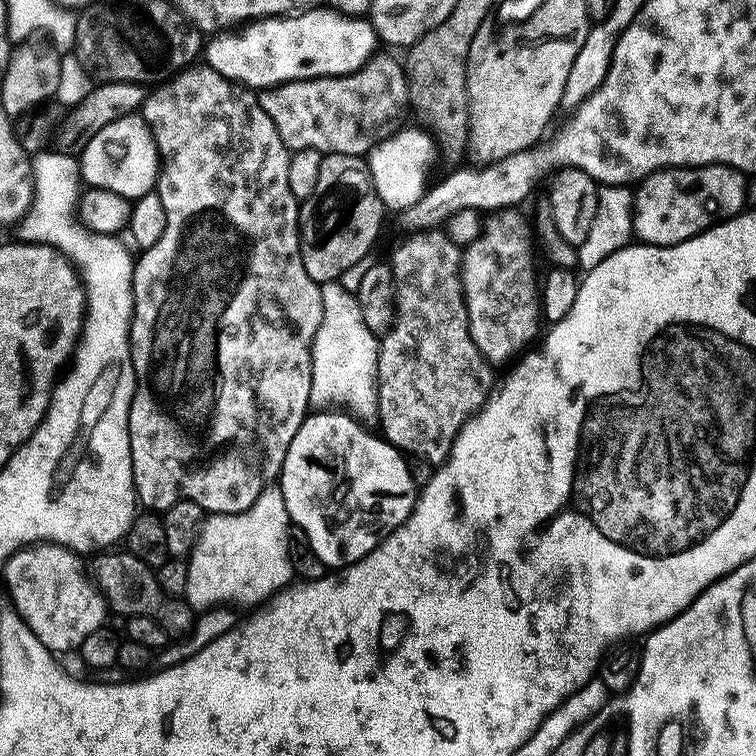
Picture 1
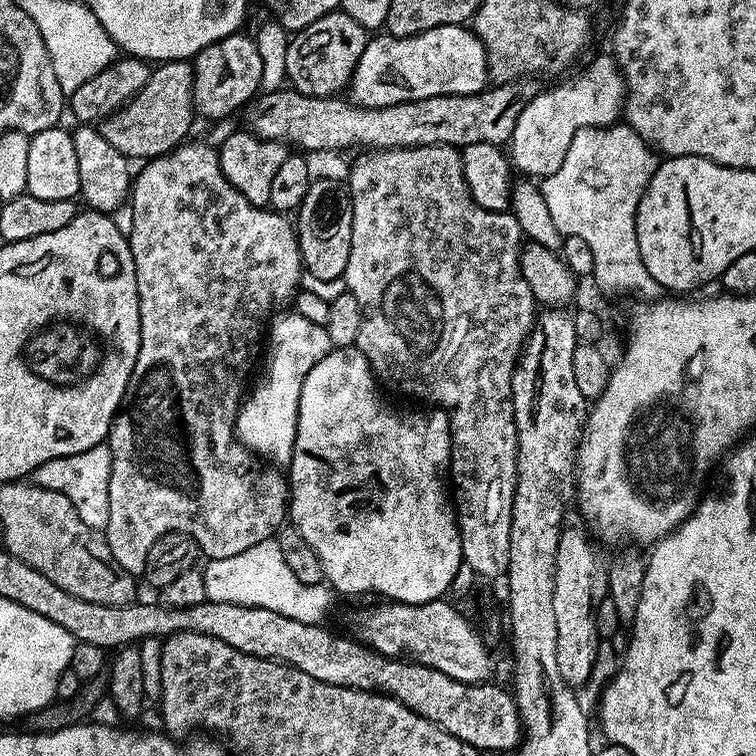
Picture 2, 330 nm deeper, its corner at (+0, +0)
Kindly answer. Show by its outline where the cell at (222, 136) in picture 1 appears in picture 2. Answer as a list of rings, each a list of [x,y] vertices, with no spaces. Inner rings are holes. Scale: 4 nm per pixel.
[[[185,142],[173,148],[166,156],[156,156],[147,161],[140,173],[134,176],[130,189],[130,207],[132,209],[132,230],[127,233],[128,245],[132,247],[132,257],[136,267],[136,285],[140,299],[140,349],[130,374],[124,403],[116,417],[112,419],[112,429],[108,432],[107,445],[112,451],[112,469],[110,470],[110,518],[106,535],[113,562],[123,572],[131,576],[143,577],[146,554],[158,538],[171,532],[185,532],[196,539],[205,557],[217,560],[242,554],[258,542],[271,540],[279,533],[290,508],[290,484],[285,473],[276,466],[255,468],[253,453],[249,452],[236,439],[236,414],[246,396],[244,383],[256,364],[256,355],[261,355],[262,344],[256,341],[260,327],[277,310],[283,309],[288,299],[295,294],[302,284],[302,265],[300,262],[300,244],[296,241],[296,230],[293,221],[287,215],[269,210],[264,206],[250,203],[242,193],[222,174],[220,153],[215,147],[205,142],[192,144]]]

